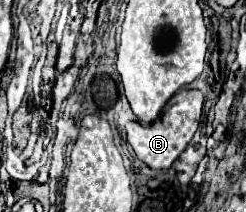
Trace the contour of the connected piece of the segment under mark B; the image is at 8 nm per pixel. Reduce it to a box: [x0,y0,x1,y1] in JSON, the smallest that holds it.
[125,88,205,170]

